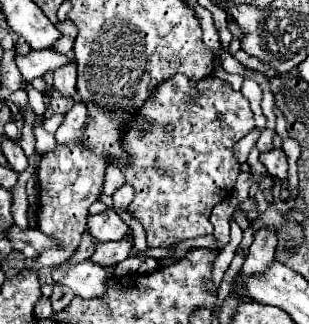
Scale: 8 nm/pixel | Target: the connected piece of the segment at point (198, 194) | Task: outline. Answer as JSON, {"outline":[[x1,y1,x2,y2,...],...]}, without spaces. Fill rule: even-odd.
{"outline":[[177,74,157,86,145,100,143,108,129,116,131,118,127,120,121,136,121,148,129,152,129,164,117,164,117,168,121,168,125,180,135,188,129,212,143,224,147,232,147,246,173,246,187,238,213,234,213,224,209,222,211,210,233,192,235,180,241,172,241,164,235,158,233,148,249,130,255,128,247,98,217,76,193,82,185,74],[167,126,173,126,173,130,167,132]]}

